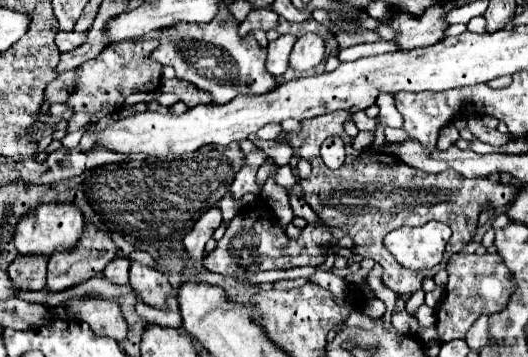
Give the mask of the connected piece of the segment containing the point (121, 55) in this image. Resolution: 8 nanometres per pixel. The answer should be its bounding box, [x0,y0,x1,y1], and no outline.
[67,40,161,132]

